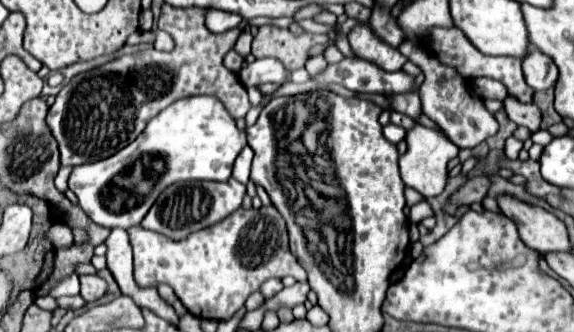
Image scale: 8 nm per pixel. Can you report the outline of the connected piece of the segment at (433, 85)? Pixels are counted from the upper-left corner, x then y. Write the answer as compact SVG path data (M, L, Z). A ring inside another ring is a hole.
M404 40L398 46L398 50L410 62L420 66L420 70L424 74L424 84L418 88L418 94L420 94L420 100L422 100L422 112L430 120L436 120L438 126L450 136L450 140L458 148L474 148L474 146L482 144L486 138L490 138L498 132L498 122L496 122L494 114L490 114L486 110L486 106L482 104L482 98L478 98L468 88L468 84L460 82L460 76L456 74L456 70L440 64L432 52L428 52L426 48L418 46L412 40Z

